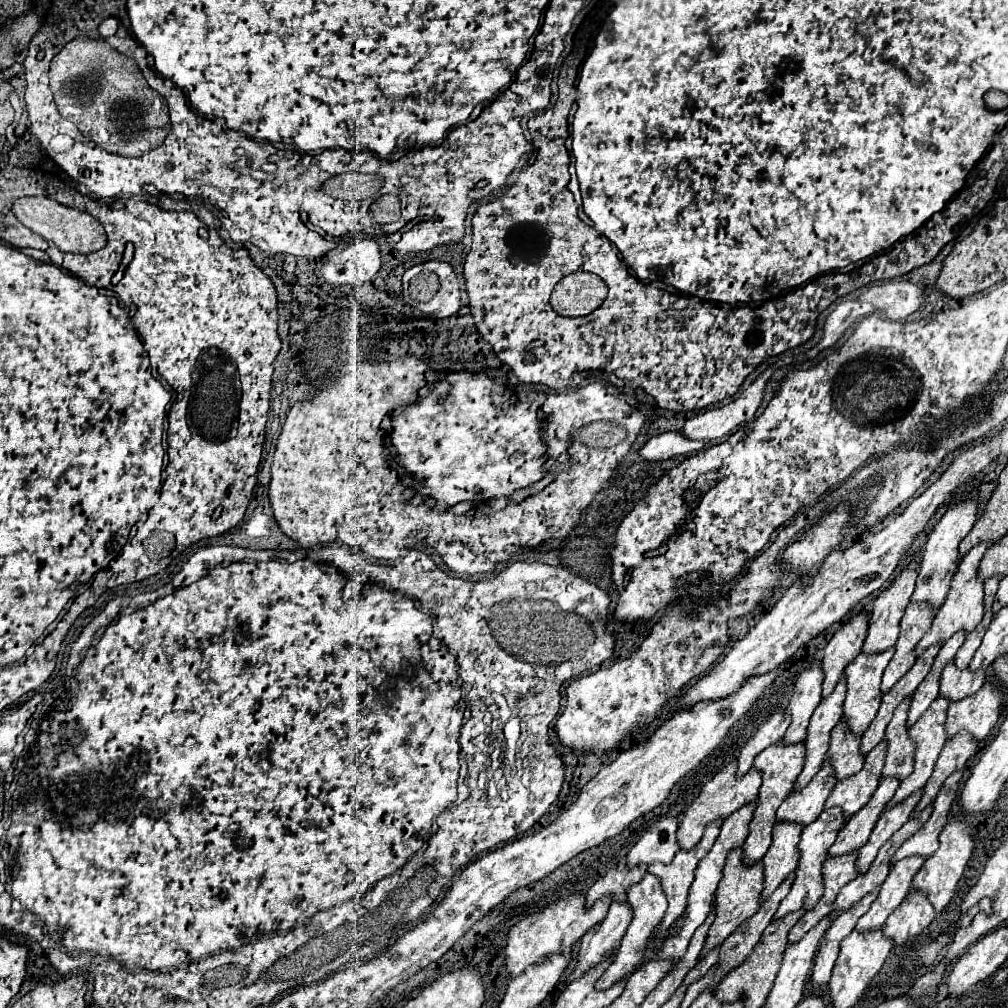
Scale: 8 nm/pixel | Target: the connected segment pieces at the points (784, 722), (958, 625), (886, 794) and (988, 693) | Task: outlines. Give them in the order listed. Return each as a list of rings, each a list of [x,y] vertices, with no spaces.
[[[774,713],[766,723],[762,723],[758,727],[756,735],[742,747],[742,751],[738,755],[738,773],[746,775],[752,769],[754,757],[760,751],[764,751],[766,747],[778,743],[784,737],[788,725],[790,725],[790,719],[784,713]]]
[[[976,545],[974,549],[970,549],[970,553],[968,553],[968,555],[962,559],[962,563],[958,565],[958,573],[954,575],[954,581],[950,583],[950,593],[946,595],[944,605],[942,605],[940,611],[936,613],[930,631],[920,639],[920,643],[918,643],[916,649],[914,649],[914,655],[916,655],[916,657],[920,657],[930,645],[936,645],[936,643],[942,645],[942,643],[946,643],[954,633],[958,633],[958,629],[970,633],[970,631],[982,621],[982,615],[984,615],[984,605],[982,605],[984,589],[982,589],[982,581],[978,579],[976,571],[978,571],[980,559],[982,559],[982,555],[984,555],[986,549],[988,549],[988,545]]]
[[[882,779],[880,781],[880,785],[874,791],[874,795],[870,797],[870,801],[856,815],[852,815],[848,819],[848,823],[838,831],[836,843],[828,849],[828,857],[846,855],[850,851],[860,849],[868,841],[884,805],[892,799],[898,785],[900,785],[898,779]]]
[[[984,683],[984,687],[972,697],[950,703],[946,717],[948,739],[966,729],[974,737],[974,741],[984,741],[1000,717],[1000,707],[1002,691],[992,683]]]

